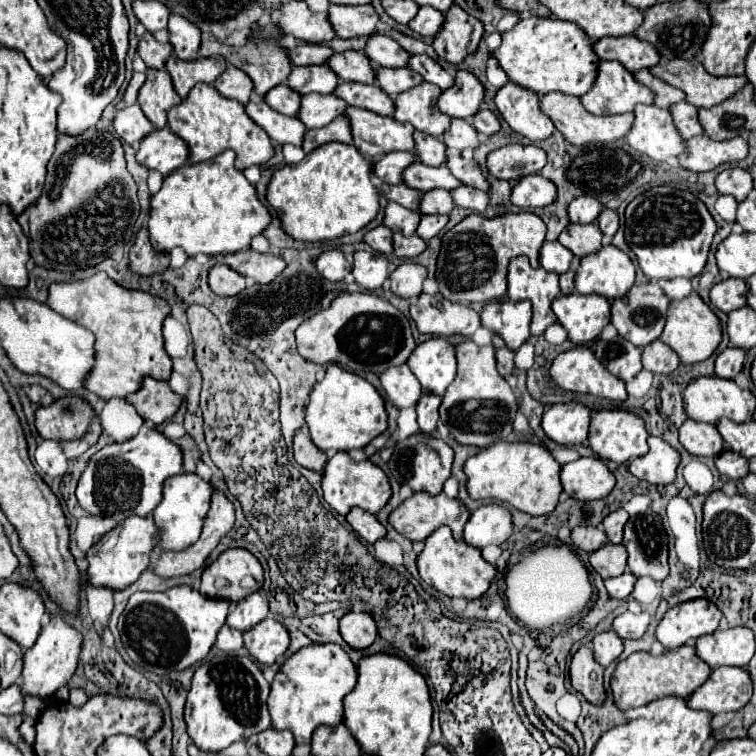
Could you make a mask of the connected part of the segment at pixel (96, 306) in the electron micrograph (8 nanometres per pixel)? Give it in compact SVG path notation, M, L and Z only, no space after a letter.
M96 272L94 276L86 280L72 280L72 282L52 282L48 286L48 306L62 314L64 318L92 330L96 336L94 342L94 366L88 372L84 380L84 388L88 392L94 392L96 396L110 400L110 398L126 398L128 394L136 392L140 388L140 382L144 376L152 376L156 380L168 380L172 372L172 362L170 356L164 350L164 340L162 340L162 322L170 314L170 306L148 292L142 290L128 290L120 284L116 284L106 272Z

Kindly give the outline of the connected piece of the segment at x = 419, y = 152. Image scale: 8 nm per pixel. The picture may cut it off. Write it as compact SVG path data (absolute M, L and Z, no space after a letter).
M414 132L414 140L416 140L414 152L420 158L420 162L428 166L446 164L446 146L442 140L438 140L436 136L428 136L424 132Z

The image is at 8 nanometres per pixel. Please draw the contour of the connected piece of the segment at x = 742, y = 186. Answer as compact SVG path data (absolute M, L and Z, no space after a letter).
M728 168L718 174L716 188L718 188L718 194L730 194L738 202L742 202L752 190L752 176L744 168Z

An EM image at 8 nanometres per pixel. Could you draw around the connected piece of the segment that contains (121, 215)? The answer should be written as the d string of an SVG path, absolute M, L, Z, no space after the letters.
M92 126L78 136L58 136L56 152L48 162L48 174L42 194L32 206L24 210L24 214L18 216L18 222L30 240L30 256L36 266L74 272L78 268L96 266L102 260L110 258L120 246L126 246L134 236L138 212L140 206L136 196L136 182L126 168L120 140L108 130L98 130L96 126Z

